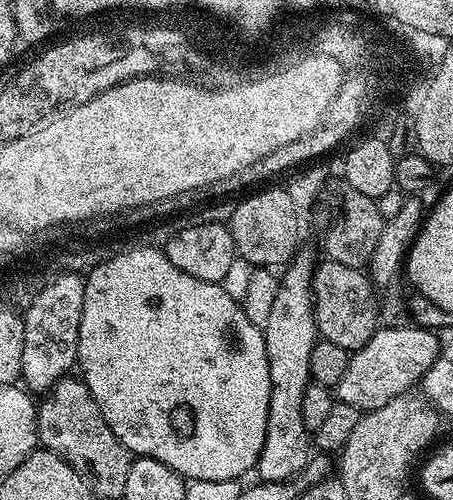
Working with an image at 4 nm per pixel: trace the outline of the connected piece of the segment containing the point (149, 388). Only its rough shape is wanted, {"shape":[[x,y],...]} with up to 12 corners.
{"shape":[[131,246],[86,273],[109,430],[186,481],[258,465],[262,331]]}

